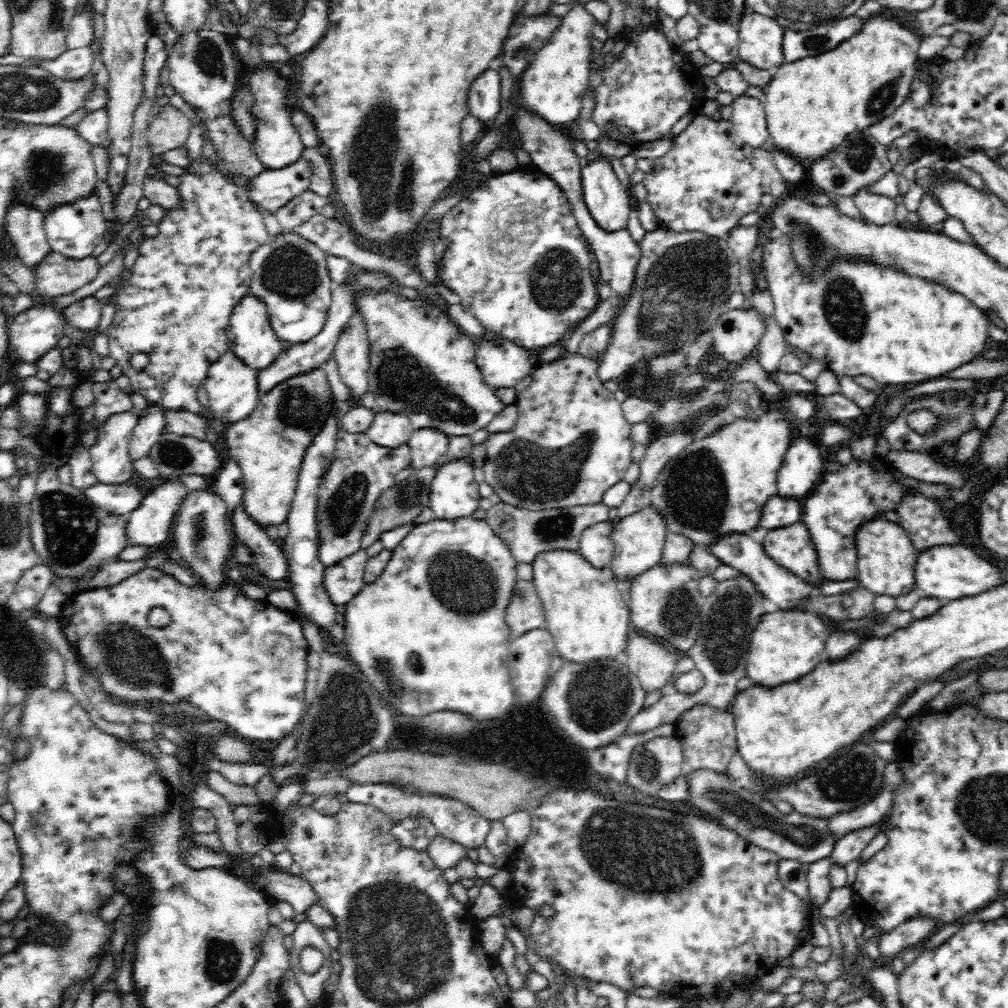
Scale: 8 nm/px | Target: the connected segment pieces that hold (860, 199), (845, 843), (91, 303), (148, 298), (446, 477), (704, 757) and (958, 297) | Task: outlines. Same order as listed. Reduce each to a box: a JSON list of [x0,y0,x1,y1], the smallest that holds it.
[[852,188,898,226],[829,824,879,867],[62,296,103,331],[104,158,270,414],[429,460,482,521],[675,705,737,773],[752,235,989,385]]

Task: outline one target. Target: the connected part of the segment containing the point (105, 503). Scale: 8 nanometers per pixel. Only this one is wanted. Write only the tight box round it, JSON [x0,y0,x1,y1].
[81,483,144,516]

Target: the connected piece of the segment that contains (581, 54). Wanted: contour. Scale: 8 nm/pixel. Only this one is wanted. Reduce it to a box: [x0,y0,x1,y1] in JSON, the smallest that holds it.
[512,3,596,124]

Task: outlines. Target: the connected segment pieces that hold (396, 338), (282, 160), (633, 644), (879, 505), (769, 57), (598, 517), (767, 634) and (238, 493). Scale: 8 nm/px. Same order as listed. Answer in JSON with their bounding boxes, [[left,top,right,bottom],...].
[[354,286,506,437],[242,65,305,170],[623,631,679,694],[801,458,918,580],[739,13,786,71],[486,503,611,564],[744,609,829,689],[209,459,244,511]]

